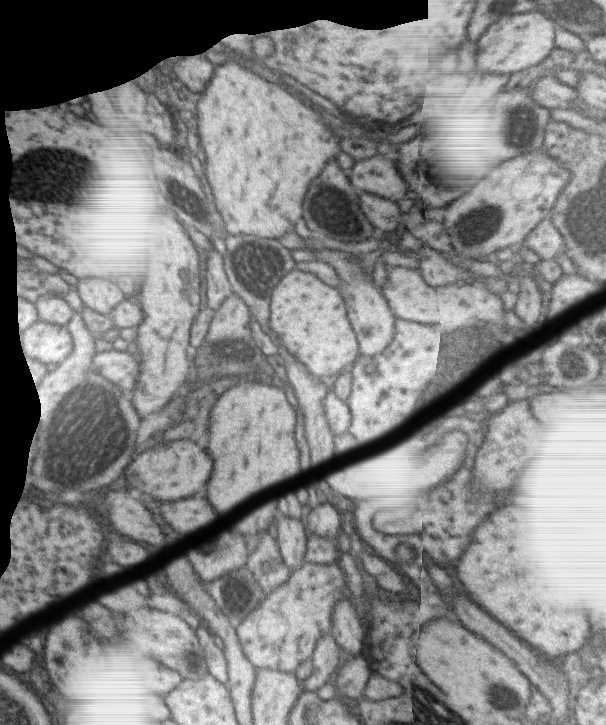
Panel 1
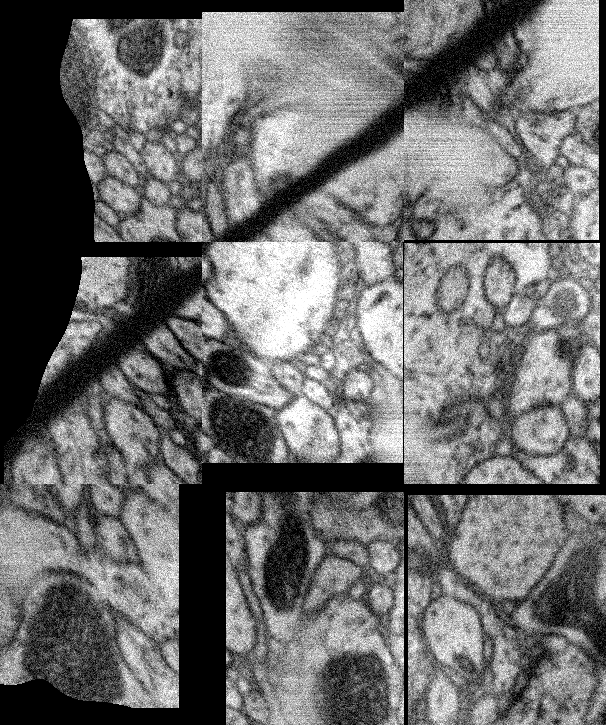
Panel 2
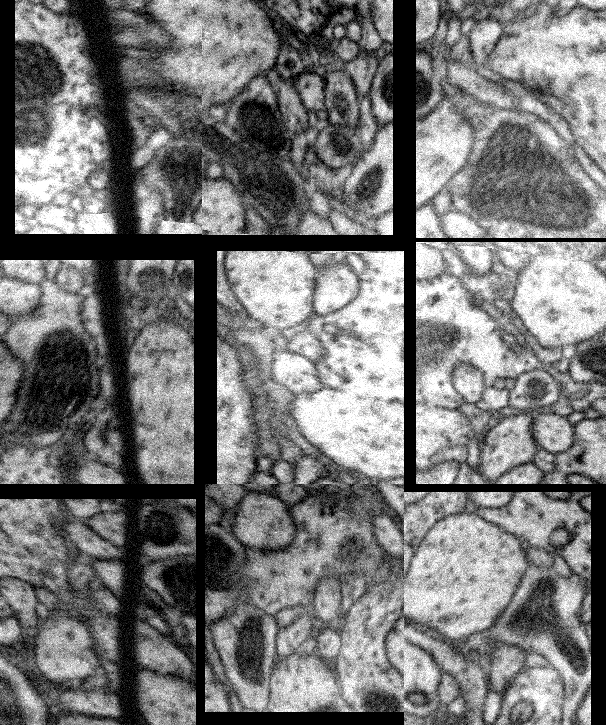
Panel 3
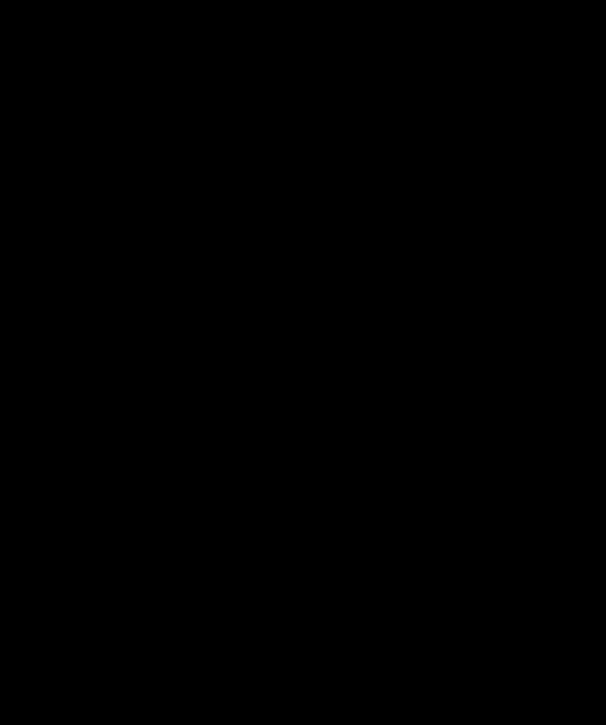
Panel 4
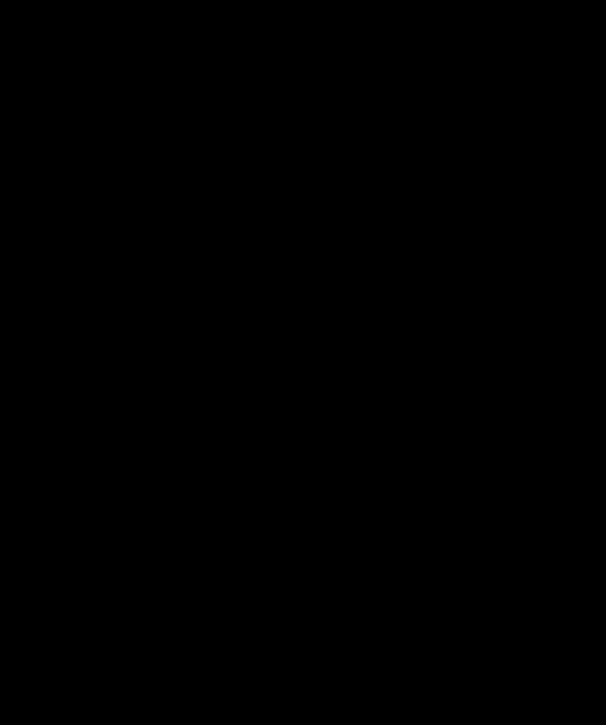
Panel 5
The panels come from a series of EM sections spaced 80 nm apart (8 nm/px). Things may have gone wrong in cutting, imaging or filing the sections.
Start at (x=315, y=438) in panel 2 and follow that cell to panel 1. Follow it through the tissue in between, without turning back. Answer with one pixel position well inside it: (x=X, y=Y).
(x=290, y=539)

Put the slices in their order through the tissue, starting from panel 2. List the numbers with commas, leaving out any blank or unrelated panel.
2, 3, 1

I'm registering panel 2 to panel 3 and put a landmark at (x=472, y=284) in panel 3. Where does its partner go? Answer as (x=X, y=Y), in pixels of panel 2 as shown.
(x=527, y=186)

